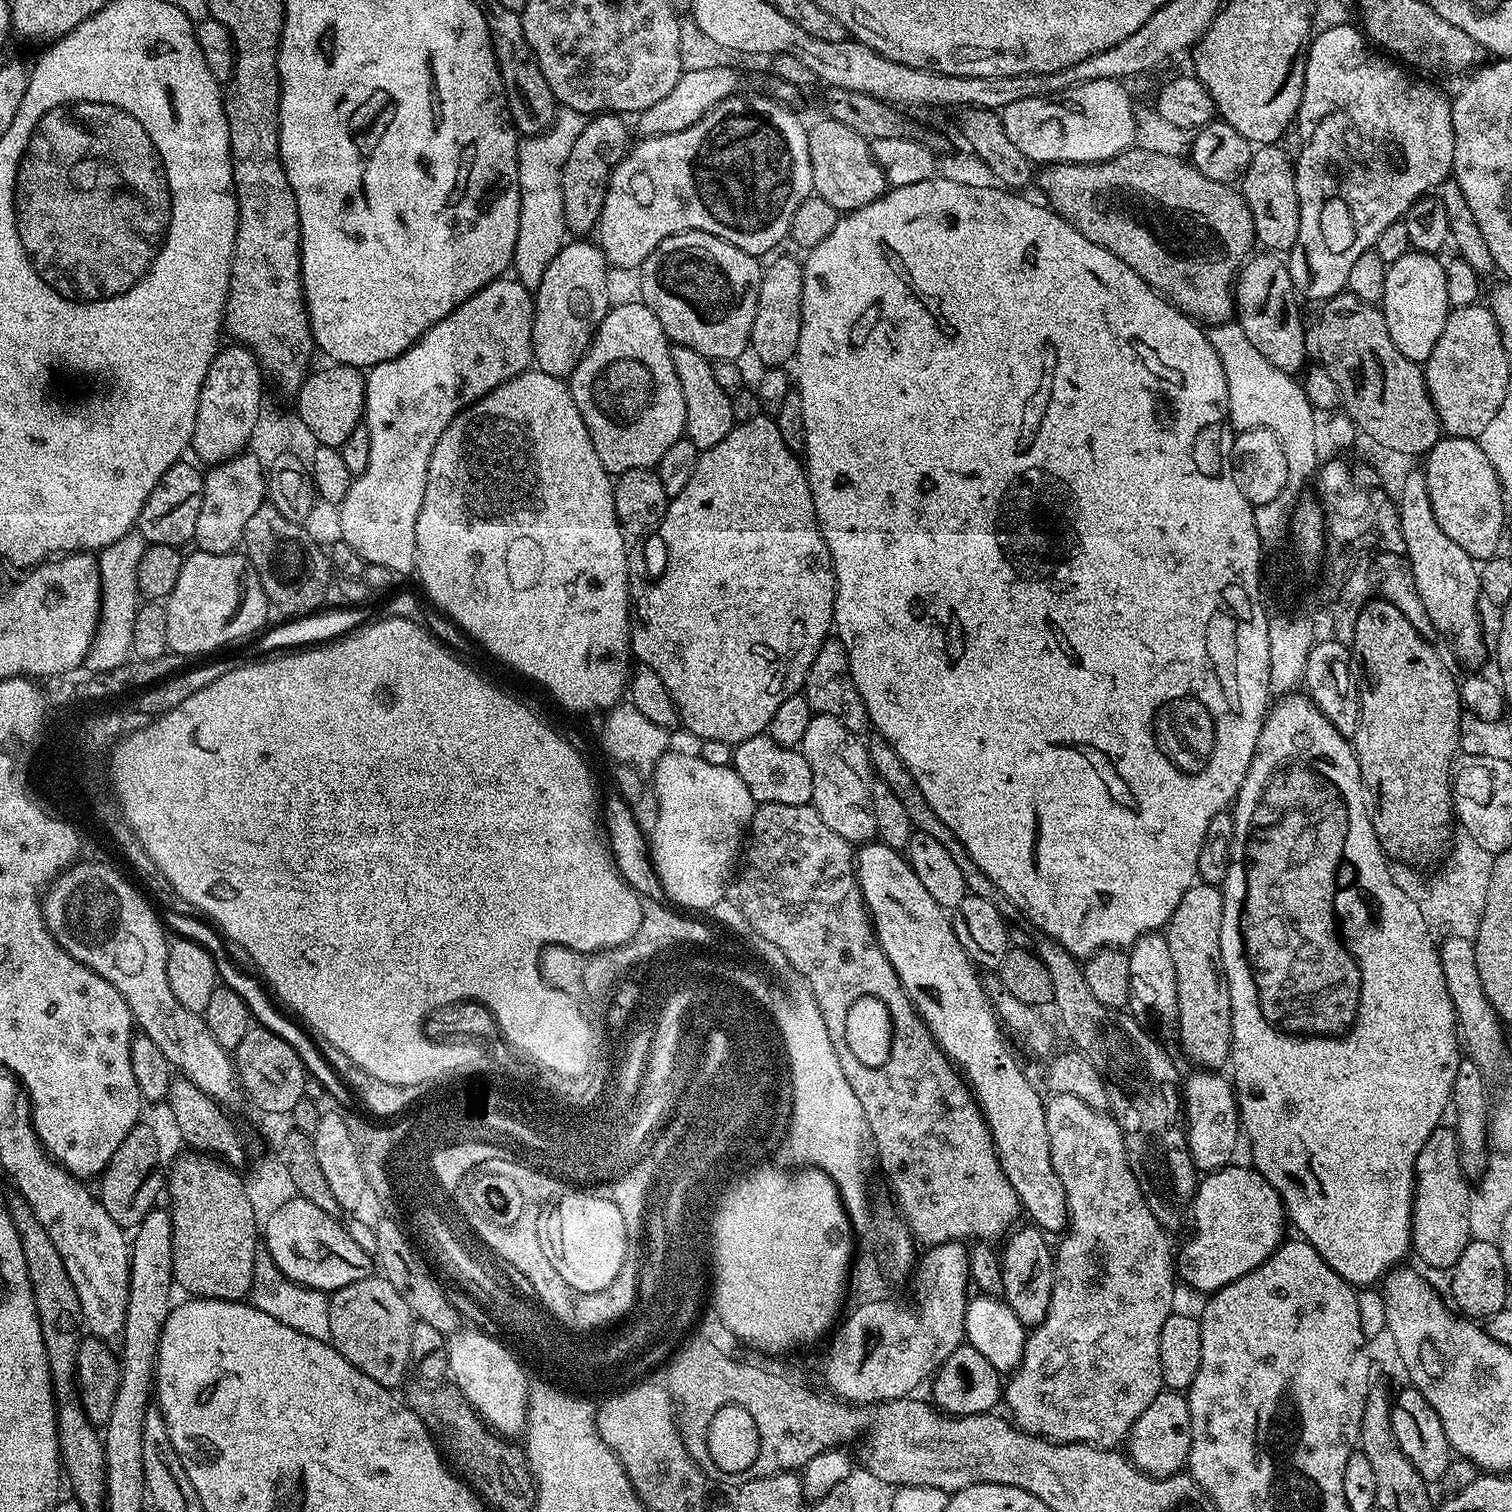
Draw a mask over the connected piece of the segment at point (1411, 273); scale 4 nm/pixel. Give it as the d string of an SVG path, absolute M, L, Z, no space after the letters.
M1410 250L1388 265L1386 290L1382 311L1386 327L1394 346L1406 358L1423 362L1434 354L1434 345L1442 338L1442 326L1446 326L1450 305L1446 298L1446 274L1444 264L1435 255Z

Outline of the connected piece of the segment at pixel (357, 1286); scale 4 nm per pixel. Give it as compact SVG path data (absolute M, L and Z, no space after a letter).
M373 1274L331 1293L328 1305L332 1347L340 1351L346 1362L362 1370L362 1374L374 1378L374 1382L386 1389L396 1390L413 1363L411 1330L414 1317L406 1302L402 1302L402 1294L398 1294L383 1275Z

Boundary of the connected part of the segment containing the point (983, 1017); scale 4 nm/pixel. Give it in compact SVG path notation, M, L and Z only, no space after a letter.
M879 842L862 844L855 853L854 863L856 881L860 884L860 893L872 921L872 931L876 933L876 940L886 954L890 966L894 966L894 974L898 974L904 993L916 1007L916 1013L928 1028L928 1033L936 1039L936 1045L956 1065L960 1075L971 1088L976 1103L980 1105L980 1113L988 1122L1002 1170L1010 1186L1014 1186L1014 1194L1018 1194L1021 1209L1041 1232L1063 1233L1070 1224L1068 1199L1062 1186L1062 1178L1058 1178L1058 1170L1054 1170L1054 1162L1050 1158L1050 1142L1044 1117L1045 1101L1040 1100L1035 1086L1028 1081L1019 1058L1012 1053L1012 1048L1004 1037L1005 1029L988 993L985 992L985 981L980 981L980 976L976 973L979 972L977 965L973 964L966 954L962 942L958 942L958 934L954 934L949 913L942 906L938 906L934 898L930 898L926 886L918 882L918 874L914 874L907 859L897 849Z

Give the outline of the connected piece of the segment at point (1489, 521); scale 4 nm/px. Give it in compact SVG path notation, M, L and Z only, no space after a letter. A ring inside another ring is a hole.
M1457 436L1441 438L1427 452L1424 461L1422 471L1430 490L1430 506L1434 508L1434 518L1438 518L1438 526L1442 526L1442 534L1458 542L1477 562L1496 556L1501 551L1500 539L1504 536L1506 497L1494 466L1477 441Z

